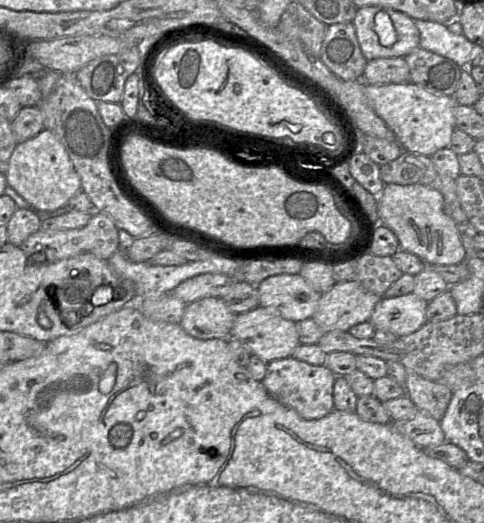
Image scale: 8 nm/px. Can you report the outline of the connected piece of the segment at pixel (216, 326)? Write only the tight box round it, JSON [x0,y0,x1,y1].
[179,297,235,340]

